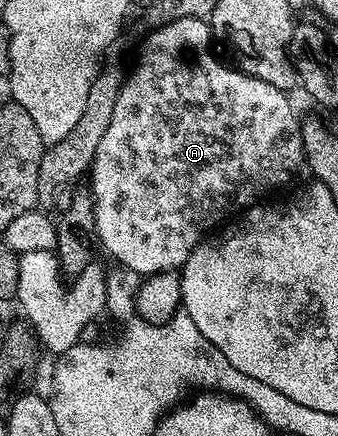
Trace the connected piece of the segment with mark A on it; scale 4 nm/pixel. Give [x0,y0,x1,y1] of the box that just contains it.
[88,18,304,278]

